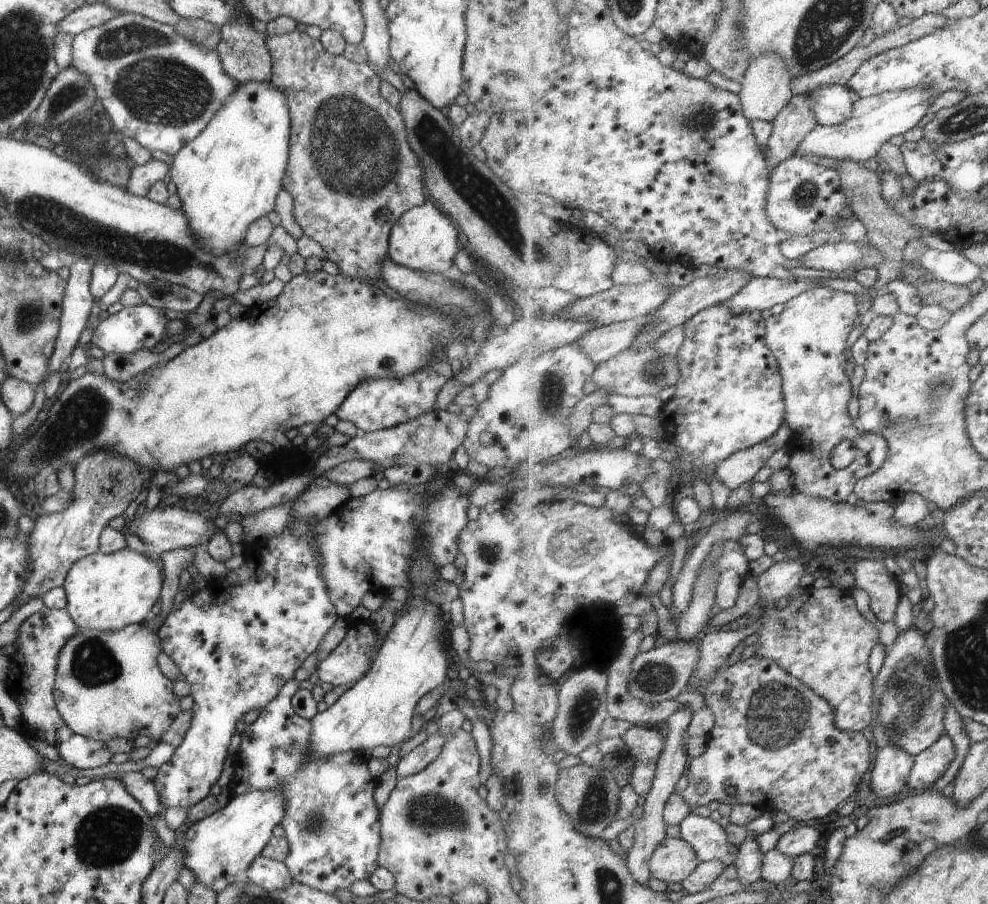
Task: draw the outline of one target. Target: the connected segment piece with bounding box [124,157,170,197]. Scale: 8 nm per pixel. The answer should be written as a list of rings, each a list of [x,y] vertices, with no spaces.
[[[151,157],[142,165],[130,166],[130,175],[125,190],[130,195],[145,197],[154,182],[161,181],[170,167],[163,161]]]

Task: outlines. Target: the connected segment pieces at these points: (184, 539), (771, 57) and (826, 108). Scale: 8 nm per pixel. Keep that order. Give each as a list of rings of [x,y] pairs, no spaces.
[[[174,505],[165,508],[156,506],[151,512],[142,507],[131,510],[127,513],[125,528],[127,528],[127,532],[136,534],[142,542],[159,547],[162,552],[205,545],[214,533],[219,530],[213,525],[213,520],[207,514],[174,508]]]
[[[769,51],[752,58],[741,82],[742,89],[739,91],[746,117],[772,123],[781,110],[789,104],[790,98],[794,96],[791,94],[791,77],[792,74],[787,68],[783,55],[776,55],[776,52]]]
[[[829,85],[803,95],[810,98],[819,125],[842,125],[854,113],[854,100],[847,86]]]

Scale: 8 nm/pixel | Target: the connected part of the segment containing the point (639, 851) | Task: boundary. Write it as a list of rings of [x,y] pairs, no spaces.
[[[683,704],[682,708],[674,712],[667,721],[665,741],[666,746],[662,752],[661,758],[658,760],[656,775],[652,789],[648,792],[643,800],[643,816],[640,820],[633,822],[636,828],[635,844],[626,859],[628,867],[641,884],[649,884],[649,878],[652,876],[650,869],[650,860],[653,853],[658,849],[658,846],[668,837],[667,827],[664,817],[665,807],[668,805],[671,795],[675,792],[677,782],[681,780],[681,776],[687,775],[686,770],[690,764],[687,746],[687,728],[691,724],[694,717],[694,712],[689,709],[687,704]]]

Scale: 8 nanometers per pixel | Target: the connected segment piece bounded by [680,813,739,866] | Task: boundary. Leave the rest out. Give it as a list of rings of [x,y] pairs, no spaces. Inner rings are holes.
[[[690,814],[680,824],[682,838],[698,853],[700,861],[721,860],[726,866],[735,863],[739,852],[737,846],[729,844],[727,832],[716,822],[716,818]]]

